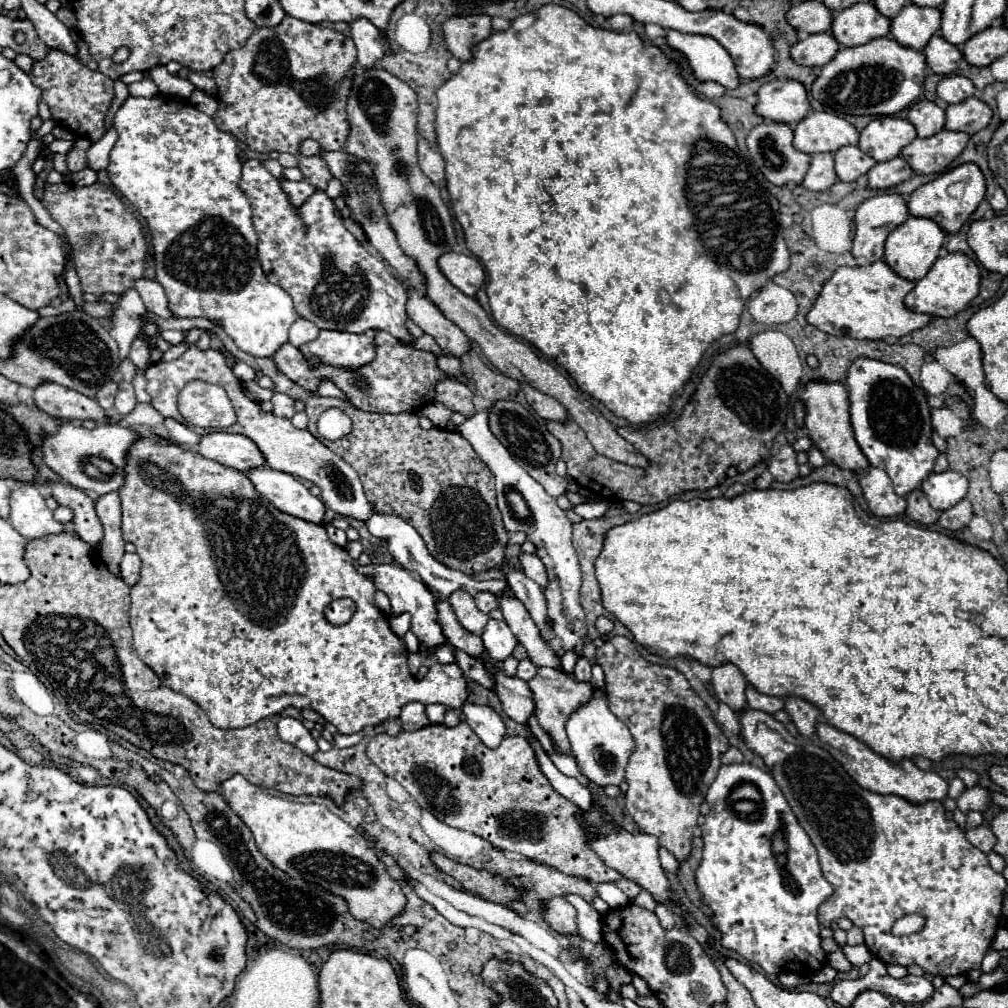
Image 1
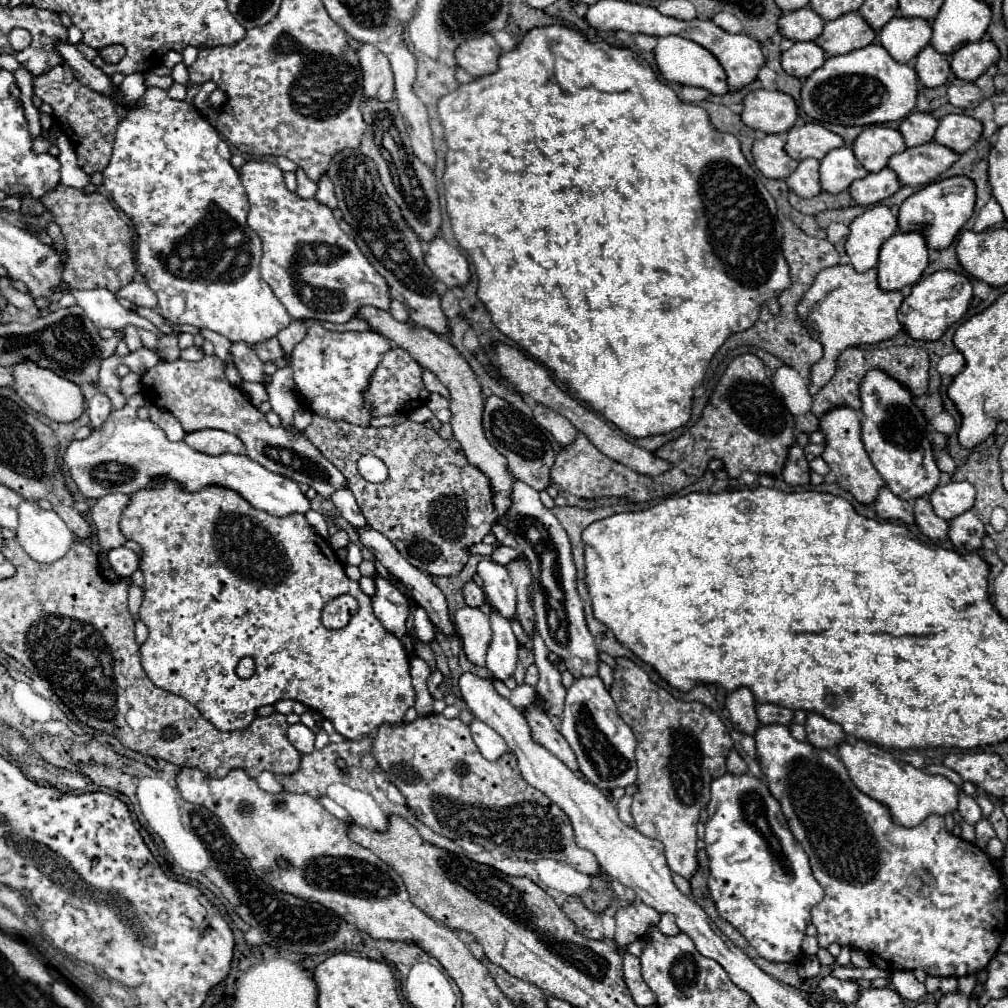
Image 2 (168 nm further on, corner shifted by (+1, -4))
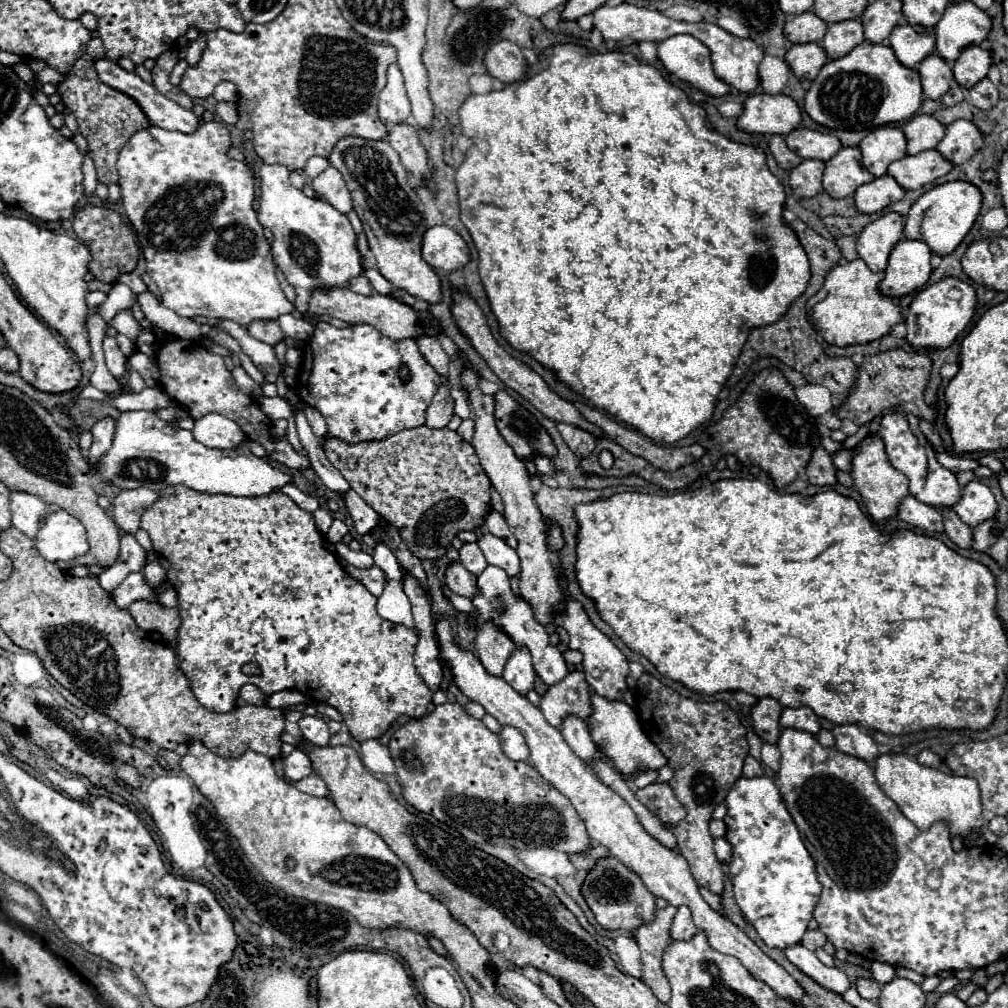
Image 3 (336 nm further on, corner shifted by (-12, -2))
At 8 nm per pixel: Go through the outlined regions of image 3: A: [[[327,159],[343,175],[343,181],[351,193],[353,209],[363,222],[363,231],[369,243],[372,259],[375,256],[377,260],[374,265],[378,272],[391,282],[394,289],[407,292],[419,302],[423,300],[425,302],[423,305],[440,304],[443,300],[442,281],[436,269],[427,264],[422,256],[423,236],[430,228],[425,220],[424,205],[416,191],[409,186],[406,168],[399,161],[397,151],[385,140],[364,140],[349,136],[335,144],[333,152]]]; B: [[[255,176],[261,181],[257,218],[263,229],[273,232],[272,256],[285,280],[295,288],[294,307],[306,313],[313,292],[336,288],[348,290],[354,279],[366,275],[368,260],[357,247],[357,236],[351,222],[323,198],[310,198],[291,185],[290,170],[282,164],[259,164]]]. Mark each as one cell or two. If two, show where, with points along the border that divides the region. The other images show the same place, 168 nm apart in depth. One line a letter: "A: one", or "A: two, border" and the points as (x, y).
A: one
B: one

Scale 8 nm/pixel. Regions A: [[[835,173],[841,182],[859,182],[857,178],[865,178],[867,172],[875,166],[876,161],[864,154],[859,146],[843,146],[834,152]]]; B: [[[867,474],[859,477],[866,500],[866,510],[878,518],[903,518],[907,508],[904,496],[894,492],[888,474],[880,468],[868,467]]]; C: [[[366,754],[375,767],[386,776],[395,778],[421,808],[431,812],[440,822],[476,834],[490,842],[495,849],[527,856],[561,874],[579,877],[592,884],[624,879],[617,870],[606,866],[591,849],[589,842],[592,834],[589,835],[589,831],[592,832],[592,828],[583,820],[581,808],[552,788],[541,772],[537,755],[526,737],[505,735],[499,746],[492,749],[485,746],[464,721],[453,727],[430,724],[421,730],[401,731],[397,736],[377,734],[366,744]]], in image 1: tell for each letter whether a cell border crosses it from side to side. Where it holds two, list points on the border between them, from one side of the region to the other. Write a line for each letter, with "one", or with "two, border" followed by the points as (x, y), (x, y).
A: one
B: one
C: one

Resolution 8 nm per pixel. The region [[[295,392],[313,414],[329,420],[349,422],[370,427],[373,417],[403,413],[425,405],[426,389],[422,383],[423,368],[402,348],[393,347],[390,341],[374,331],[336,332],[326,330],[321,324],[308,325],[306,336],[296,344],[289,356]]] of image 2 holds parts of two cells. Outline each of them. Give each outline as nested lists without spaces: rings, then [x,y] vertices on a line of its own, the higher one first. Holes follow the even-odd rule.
[[[309,324],[306,336],[289,356],[297,397],[313,414],[370,427],[372,405],[365,401],[364,391],[385,352],[392,347],[387,338],[374,331],[336,332],[326,330],[321,324]]]
[[[392,347],[389,352],[385,352],[363,395],[365,401],[372,405],[373,417],[396,412],[407,415],[411,410],[425,405],[427,392],[422,383],[422,373],[422,366],[406,350]]]

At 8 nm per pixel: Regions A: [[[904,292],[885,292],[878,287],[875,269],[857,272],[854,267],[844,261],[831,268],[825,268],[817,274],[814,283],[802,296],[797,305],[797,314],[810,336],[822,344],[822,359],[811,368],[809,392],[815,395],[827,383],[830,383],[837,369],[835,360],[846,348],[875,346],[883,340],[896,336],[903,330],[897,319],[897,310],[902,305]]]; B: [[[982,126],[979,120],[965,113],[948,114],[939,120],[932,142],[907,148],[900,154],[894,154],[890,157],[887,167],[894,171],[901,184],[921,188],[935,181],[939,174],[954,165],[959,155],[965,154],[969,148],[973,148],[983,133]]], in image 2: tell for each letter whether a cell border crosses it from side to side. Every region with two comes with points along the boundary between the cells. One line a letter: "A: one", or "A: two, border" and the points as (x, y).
A: one
B: two, border (933, 141), (945, 145), (958, 155)

